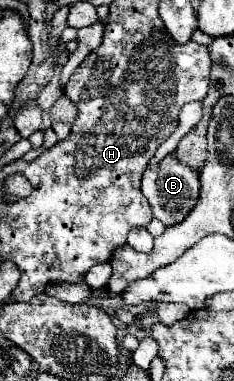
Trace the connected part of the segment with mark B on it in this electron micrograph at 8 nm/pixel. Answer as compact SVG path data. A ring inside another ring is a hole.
M173 153L163 157L157 167L147 167L141 177L141 191L145 199L149 201L153 217L159 219L167 227L181 223L191 213L191 209L195 207L199 199L199 189L201 189L199 171L183 165Z

